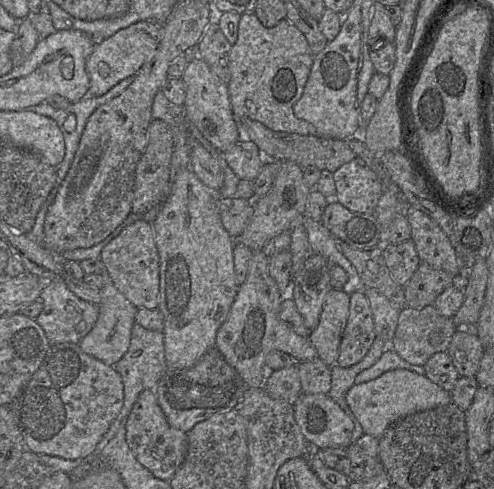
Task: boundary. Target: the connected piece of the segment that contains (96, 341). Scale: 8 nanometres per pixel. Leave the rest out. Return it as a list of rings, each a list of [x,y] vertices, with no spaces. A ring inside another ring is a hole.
[[[105,273],[101,297],[101,303],[98,305],[98,319],[91,331],[78,344],[84,353],[112,366],[123,357],[129,348],[131,330],[136,323],[135,316],[138,308],[114,286]]]

